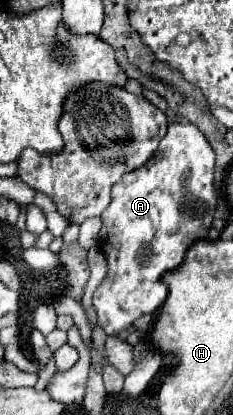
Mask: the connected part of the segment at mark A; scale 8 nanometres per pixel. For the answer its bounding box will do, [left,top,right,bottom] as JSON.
[93,122,217,338]

